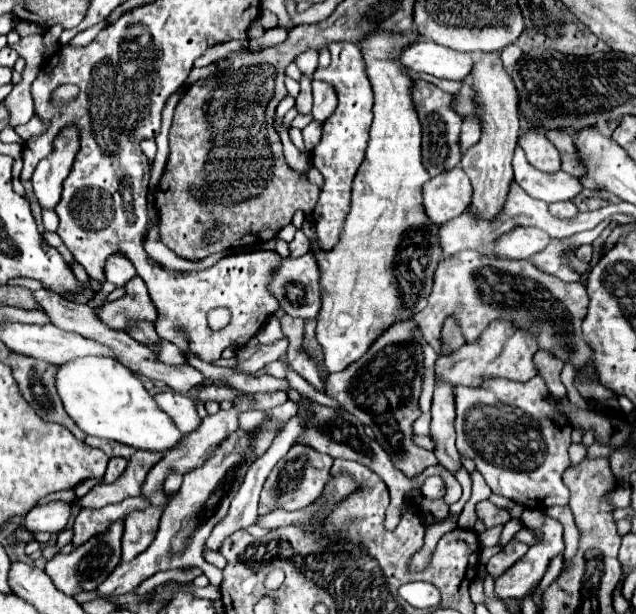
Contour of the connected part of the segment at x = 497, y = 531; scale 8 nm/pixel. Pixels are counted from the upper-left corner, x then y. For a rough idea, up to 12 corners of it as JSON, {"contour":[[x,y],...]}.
{"contour":[[503,526],[487,528],[479,534],[481,546],[496,546]]}

